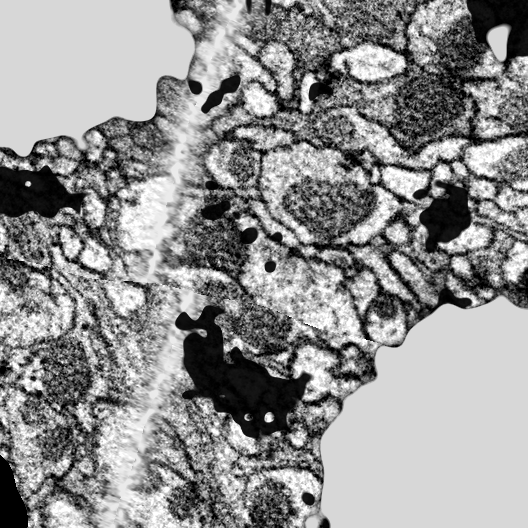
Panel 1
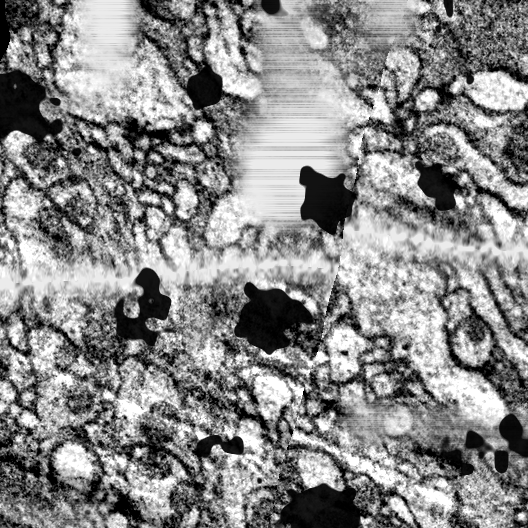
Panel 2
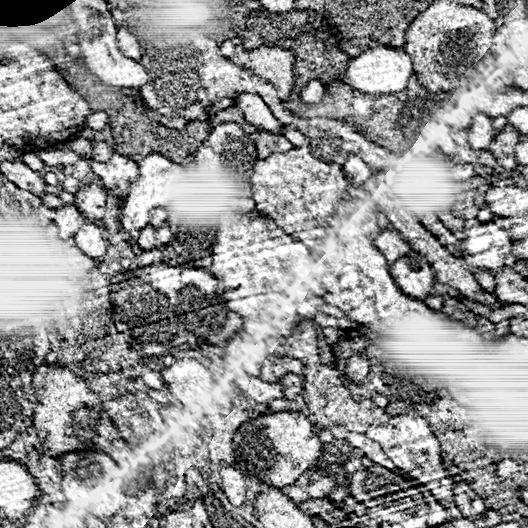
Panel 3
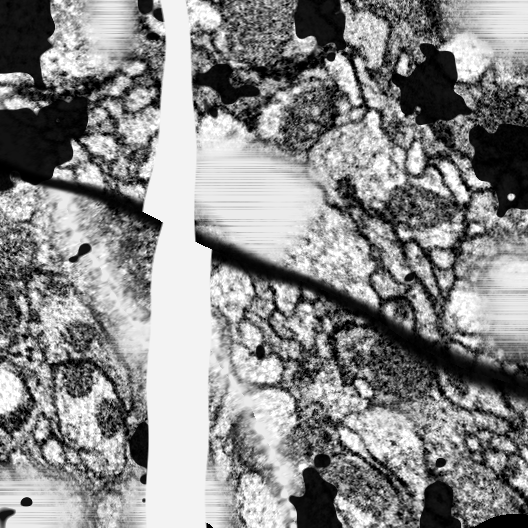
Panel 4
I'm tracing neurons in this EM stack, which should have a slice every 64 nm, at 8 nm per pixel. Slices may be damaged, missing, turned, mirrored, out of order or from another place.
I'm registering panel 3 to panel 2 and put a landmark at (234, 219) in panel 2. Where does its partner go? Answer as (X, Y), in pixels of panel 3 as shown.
(142, 209)

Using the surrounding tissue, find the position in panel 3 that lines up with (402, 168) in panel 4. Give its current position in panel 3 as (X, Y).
(344, 180)

